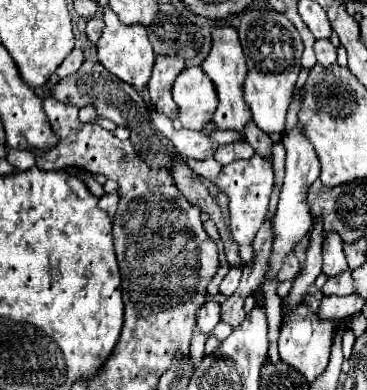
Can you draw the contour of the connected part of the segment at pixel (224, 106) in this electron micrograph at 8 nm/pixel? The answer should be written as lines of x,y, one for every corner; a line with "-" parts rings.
218,27
212,33
212,49
206,61
202,63
202,71
214,81
218,93
218,109
212,117
214,127
218,131
238,131
244,133
244,127
252,121
252,113
244,101
244,79
246,79
246,59
238,41
238,33
232,27

